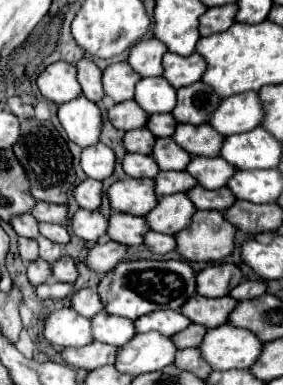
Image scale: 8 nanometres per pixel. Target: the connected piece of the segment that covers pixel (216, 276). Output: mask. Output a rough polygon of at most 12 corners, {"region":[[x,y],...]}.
{"region":[[235,264],[207,266],[197,274],[197,294],[227,296],[241,282]]}

